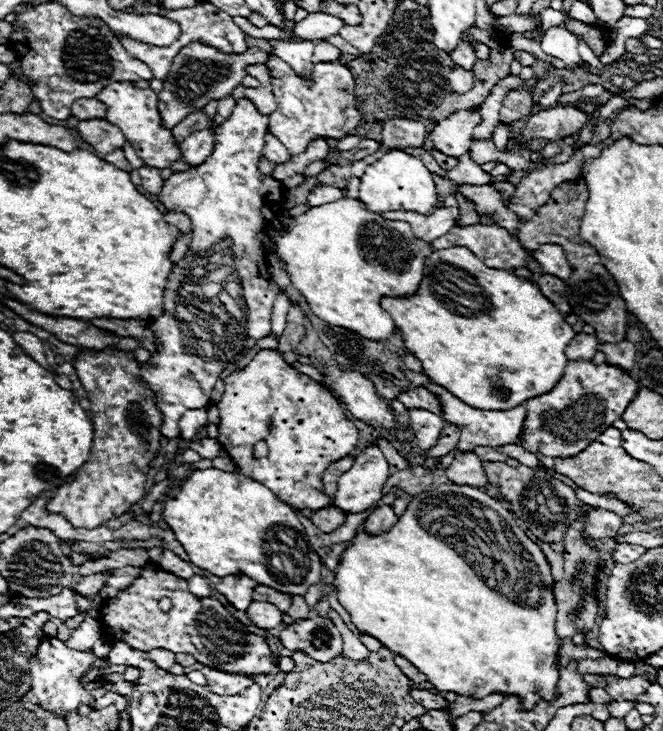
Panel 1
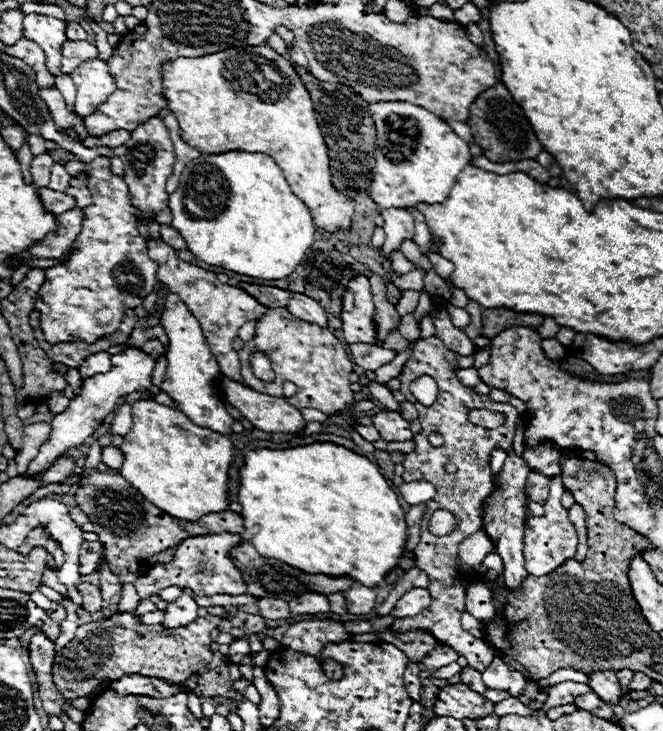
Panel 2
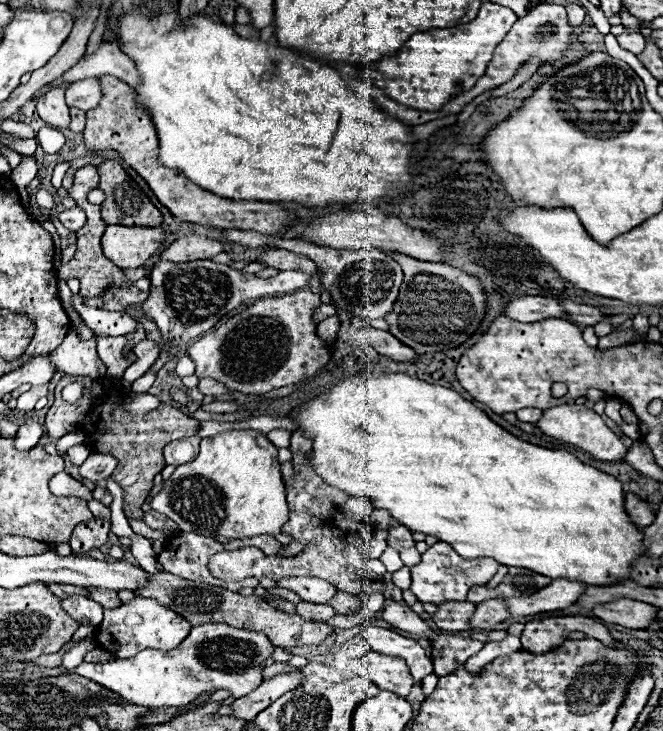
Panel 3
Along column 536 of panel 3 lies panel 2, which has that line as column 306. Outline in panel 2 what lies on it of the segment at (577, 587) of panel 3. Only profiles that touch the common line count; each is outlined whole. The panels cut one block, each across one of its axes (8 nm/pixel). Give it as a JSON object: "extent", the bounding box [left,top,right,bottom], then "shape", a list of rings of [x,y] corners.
{"extent":[288,592,330,614],"shape":[[[304,592],[292,600],[288,600],[292,614],[322,614],[330,612],[330,604],[326,596],[320,596],[318,592]]]}

